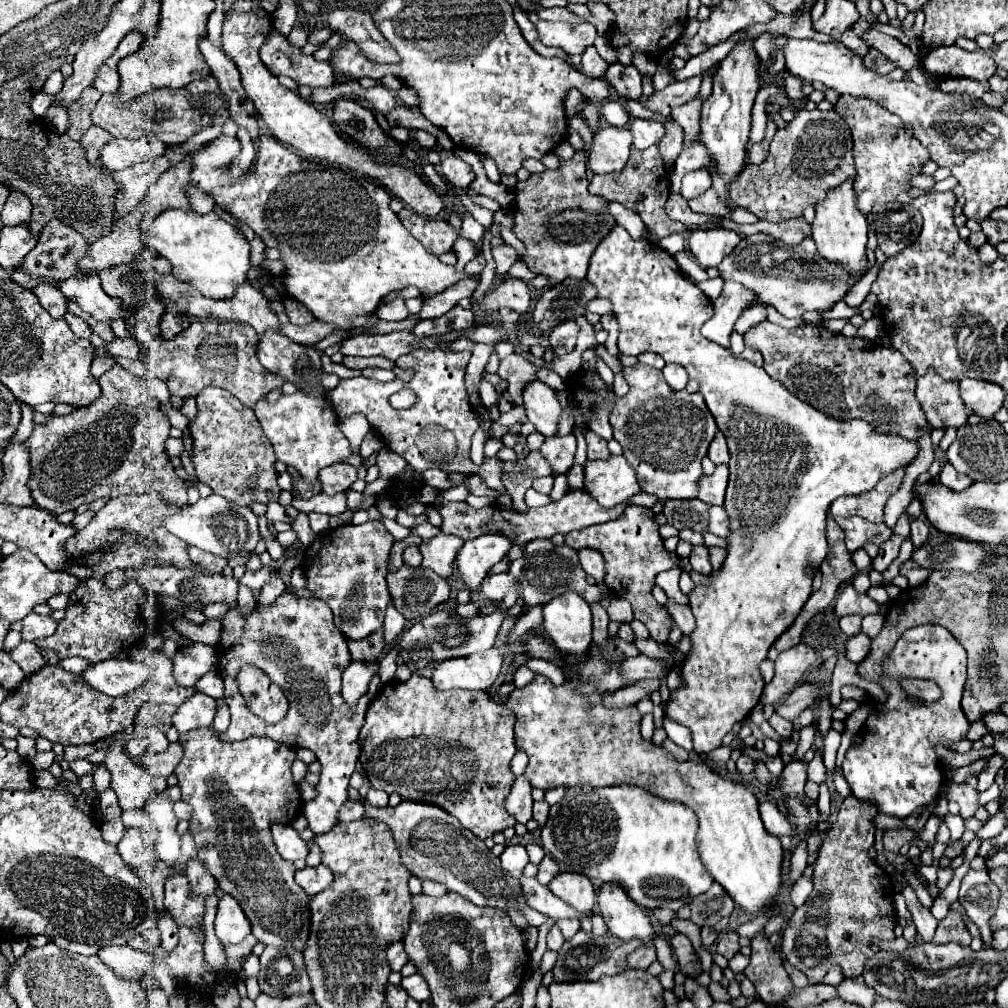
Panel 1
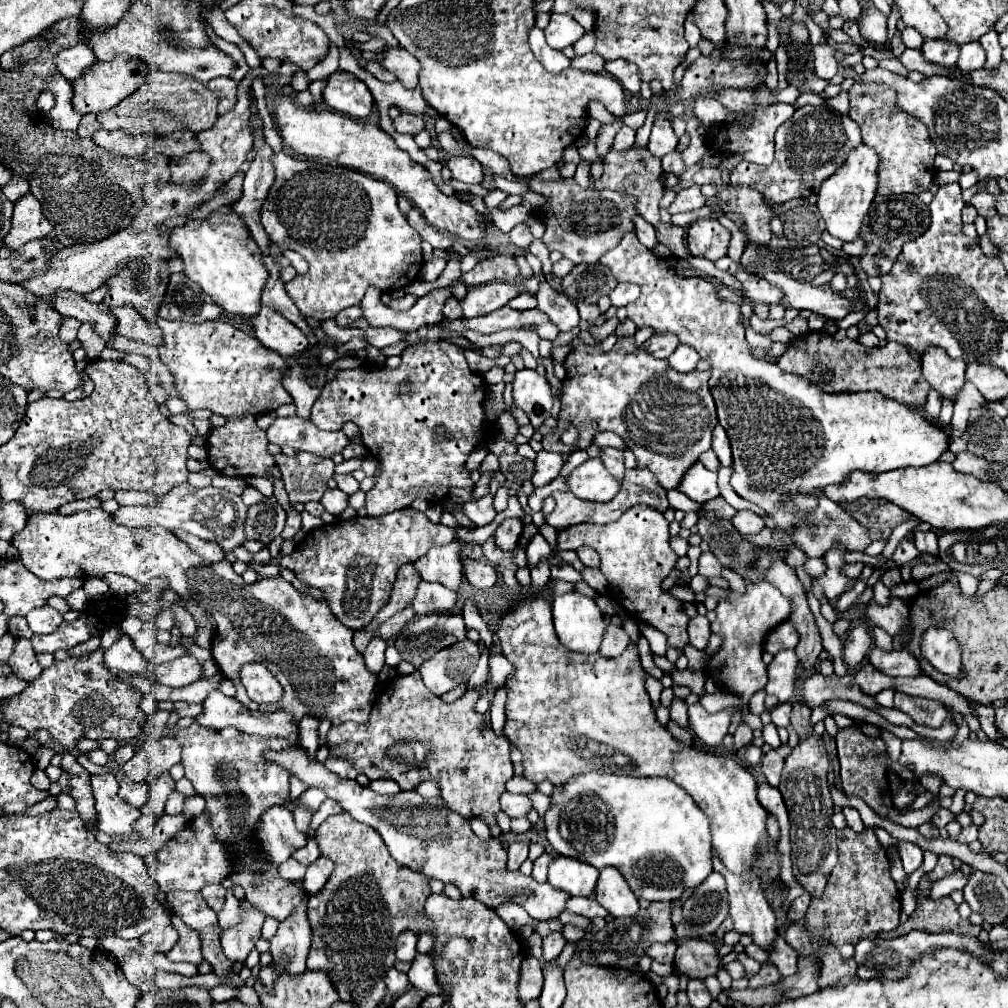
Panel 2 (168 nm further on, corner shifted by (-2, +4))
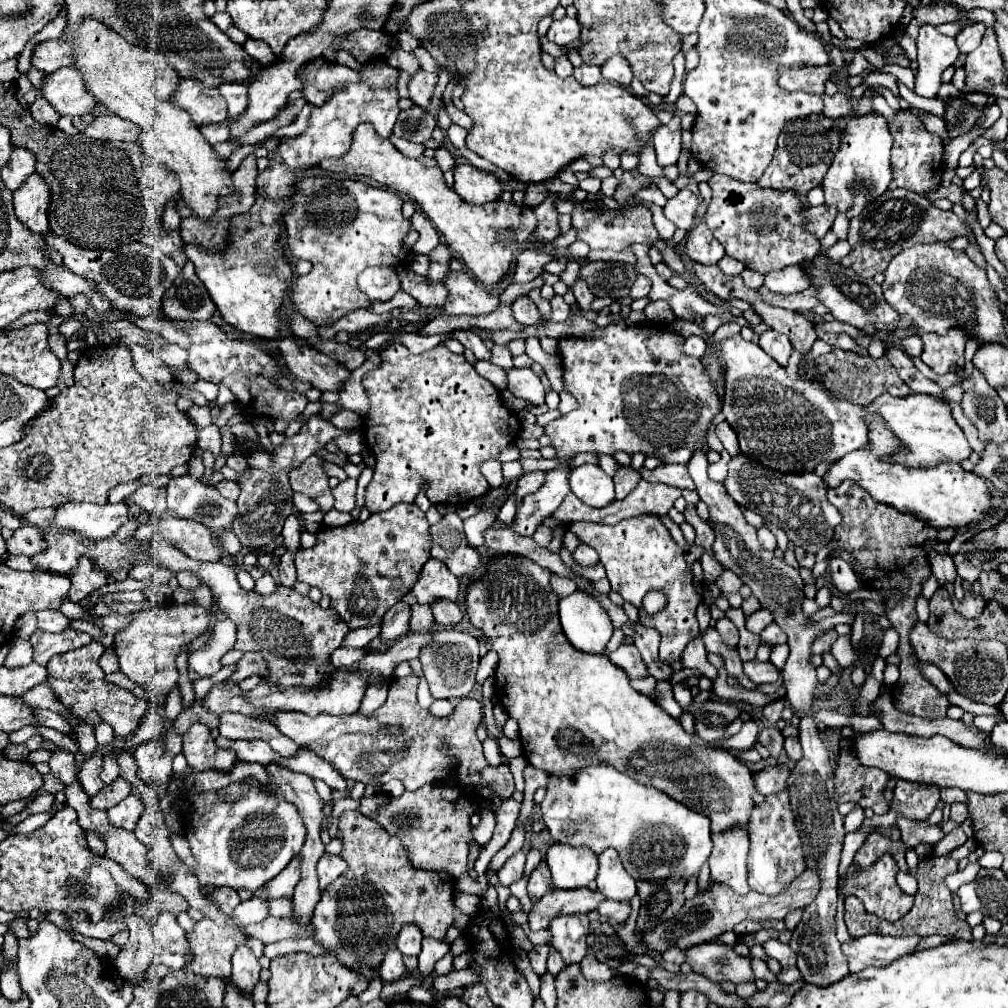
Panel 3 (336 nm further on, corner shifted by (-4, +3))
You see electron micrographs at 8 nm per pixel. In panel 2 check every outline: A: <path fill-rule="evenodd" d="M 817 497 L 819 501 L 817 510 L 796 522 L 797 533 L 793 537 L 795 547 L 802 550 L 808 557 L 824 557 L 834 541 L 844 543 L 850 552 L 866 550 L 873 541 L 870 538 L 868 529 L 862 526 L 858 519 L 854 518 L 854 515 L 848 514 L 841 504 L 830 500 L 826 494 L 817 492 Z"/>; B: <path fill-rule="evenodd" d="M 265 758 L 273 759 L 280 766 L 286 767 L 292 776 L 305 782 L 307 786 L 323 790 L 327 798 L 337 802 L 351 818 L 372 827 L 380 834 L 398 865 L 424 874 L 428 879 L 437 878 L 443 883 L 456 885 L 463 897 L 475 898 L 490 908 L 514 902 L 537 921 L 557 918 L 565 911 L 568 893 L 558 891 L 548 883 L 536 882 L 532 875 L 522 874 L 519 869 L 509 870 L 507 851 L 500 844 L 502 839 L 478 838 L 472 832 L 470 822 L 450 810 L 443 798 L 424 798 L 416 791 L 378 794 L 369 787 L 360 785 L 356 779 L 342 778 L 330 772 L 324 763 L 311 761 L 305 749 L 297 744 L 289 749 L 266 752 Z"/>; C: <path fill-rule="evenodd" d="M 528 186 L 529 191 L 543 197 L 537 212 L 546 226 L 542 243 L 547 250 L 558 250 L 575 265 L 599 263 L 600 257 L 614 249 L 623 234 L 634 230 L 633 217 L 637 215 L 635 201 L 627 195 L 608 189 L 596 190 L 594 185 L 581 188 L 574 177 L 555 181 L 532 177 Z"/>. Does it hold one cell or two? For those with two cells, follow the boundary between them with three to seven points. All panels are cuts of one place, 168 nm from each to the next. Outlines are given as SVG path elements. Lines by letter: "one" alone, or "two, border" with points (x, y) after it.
A: one
B: one
C: one

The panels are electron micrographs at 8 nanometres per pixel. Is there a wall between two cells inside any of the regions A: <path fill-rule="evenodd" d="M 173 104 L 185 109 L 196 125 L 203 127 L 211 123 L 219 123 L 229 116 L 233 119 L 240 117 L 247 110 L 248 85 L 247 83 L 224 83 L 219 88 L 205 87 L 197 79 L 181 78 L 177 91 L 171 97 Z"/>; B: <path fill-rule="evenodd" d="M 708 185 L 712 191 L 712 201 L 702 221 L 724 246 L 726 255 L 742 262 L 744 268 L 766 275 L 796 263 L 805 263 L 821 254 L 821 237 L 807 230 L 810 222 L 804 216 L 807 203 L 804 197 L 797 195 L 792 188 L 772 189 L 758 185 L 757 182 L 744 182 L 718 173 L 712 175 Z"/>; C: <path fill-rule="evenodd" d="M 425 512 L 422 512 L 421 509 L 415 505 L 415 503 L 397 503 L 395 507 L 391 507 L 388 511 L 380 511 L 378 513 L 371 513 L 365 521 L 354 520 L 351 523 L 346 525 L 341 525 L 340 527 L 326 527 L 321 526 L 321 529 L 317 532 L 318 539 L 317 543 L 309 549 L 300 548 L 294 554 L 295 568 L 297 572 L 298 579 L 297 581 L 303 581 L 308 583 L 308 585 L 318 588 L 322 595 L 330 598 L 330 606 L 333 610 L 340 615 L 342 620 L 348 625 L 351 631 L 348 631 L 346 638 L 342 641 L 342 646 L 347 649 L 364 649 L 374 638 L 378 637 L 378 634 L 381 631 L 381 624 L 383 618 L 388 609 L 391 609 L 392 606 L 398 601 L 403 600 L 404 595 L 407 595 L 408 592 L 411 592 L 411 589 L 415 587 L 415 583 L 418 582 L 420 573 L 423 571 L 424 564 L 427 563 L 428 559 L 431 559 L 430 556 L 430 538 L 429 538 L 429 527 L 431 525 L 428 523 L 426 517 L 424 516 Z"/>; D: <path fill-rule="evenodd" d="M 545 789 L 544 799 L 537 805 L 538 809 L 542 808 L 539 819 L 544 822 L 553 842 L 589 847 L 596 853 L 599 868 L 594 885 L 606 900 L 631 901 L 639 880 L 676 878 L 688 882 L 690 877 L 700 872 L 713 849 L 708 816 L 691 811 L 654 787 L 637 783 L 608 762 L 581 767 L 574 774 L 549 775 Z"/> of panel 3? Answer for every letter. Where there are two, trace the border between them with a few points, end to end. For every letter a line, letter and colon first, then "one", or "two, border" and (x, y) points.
A: two, border (219, 88), (218, 92), (226, 102), (228, 116)
B: one
C: two, border (380, 626), (364, 626), (351, 630)
D: two, border (597, 855), (602, 850), (611, 847), (617, 853), (625, 870), (636, 880)

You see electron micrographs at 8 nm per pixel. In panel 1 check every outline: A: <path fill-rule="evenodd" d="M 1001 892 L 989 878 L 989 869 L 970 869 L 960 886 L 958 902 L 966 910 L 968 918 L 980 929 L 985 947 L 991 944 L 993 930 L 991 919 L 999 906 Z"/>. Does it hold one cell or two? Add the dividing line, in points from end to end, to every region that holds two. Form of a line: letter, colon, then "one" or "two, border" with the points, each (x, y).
A: one

